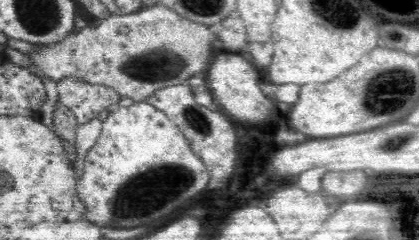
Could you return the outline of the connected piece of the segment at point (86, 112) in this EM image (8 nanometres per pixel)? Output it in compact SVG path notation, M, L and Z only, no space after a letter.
M65 78L58 83L58 94L60 102L75 114L79 125L97 118L103 110L116 107L121 99L111 88L73 78Z

